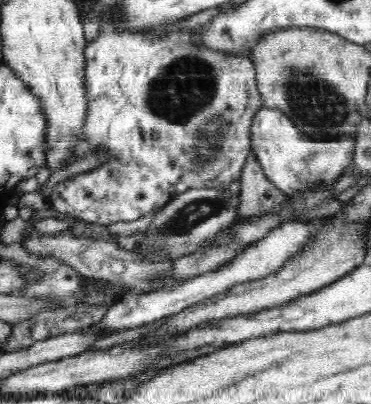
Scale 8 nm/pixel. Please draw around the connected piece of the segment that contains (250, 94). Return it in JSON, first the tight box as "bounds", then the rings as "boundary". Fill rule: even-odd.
{"bounds":[49,20,263,225],"boundary":[[[178,20],[166,23],[162,26],[152,27],[150,30],[141,31],[122,31],[113,29],[108,21],[99,23],[99,35],[96,39],[86,43],[84,50],[85,55],[85,96],[86,96],[86,113],[85,122],[82,124],[82,139],[88,141],[94,149],[102,149],[104,157],[110,155],[110,163],[106,161],[104,165],[86,171],[86,173],[77,174],[72,181],[59,182],[49,189],[51,208],[54,208],[61,214],[67,214],[82,221],[98,221],[99,224],[108,225],[117,221],[136,221],[148,215],[151,211],[158,210],[172,199],[174,194],[182,193],[194,188],[210,188],[226,190],[234,183],[239,181],[242,168],[246,163],[246,158],[252,152],[251,148],[251,123],[256,113],[263,107],[259,92],[257,91],[257,80],[255,77],[255,66],[250,57],[238,54],[225,54],[222,51],[210,50],[209,47],[197,45],[193,41],[191,29],[182,27]],[[216,115],[224,115],[228,119],[228,127],[224,127],[224,151],[220,151],[220,159],[212,163],[212,167],[204,166],[204,171],[196,171],[196,166],[192,167],[192,135],[196,135],[196,127],[200,123],[208,122],[208,119],[216,119]]]}

